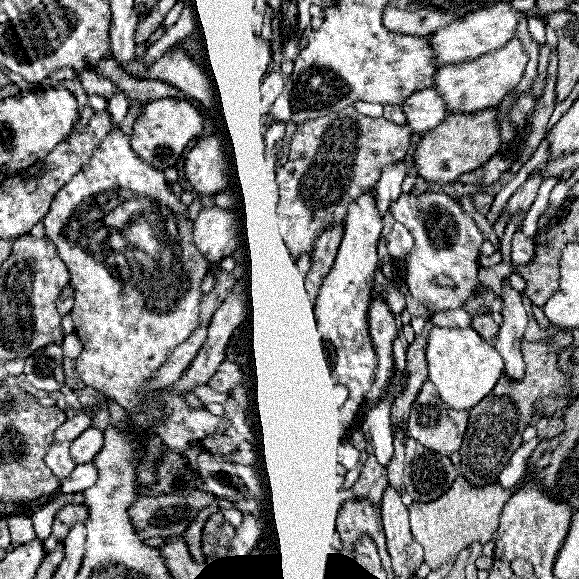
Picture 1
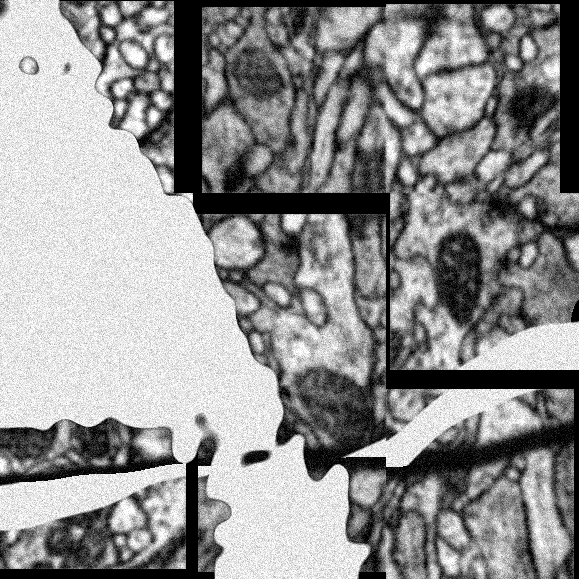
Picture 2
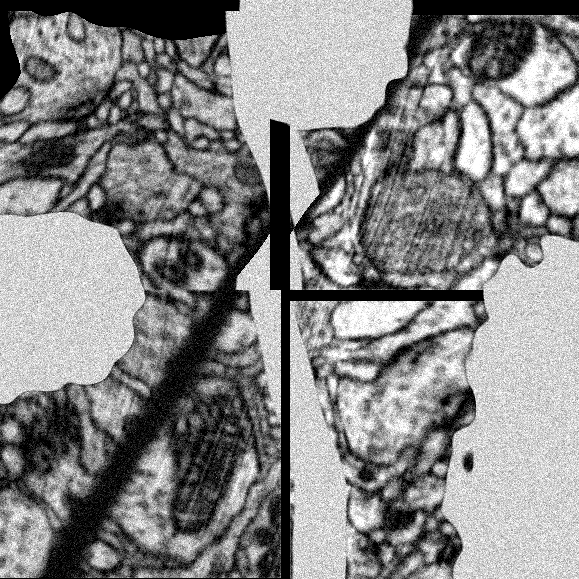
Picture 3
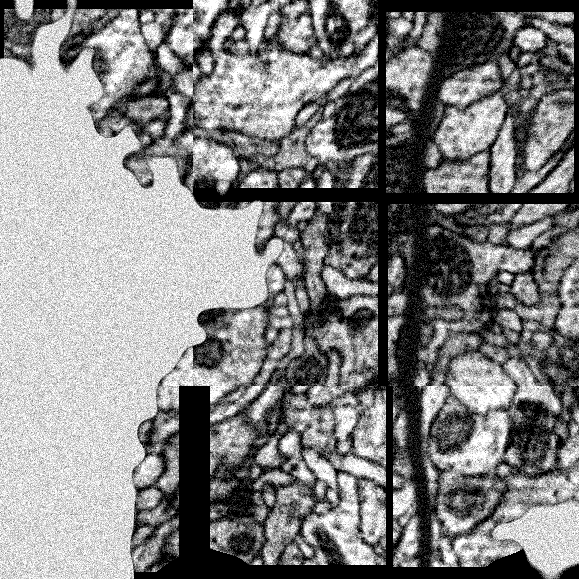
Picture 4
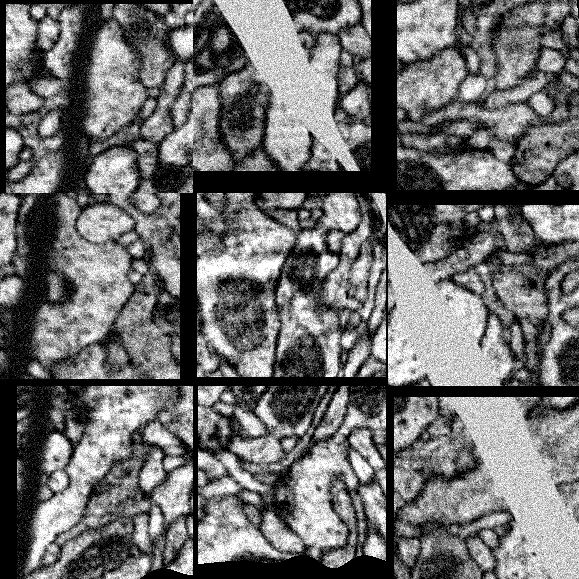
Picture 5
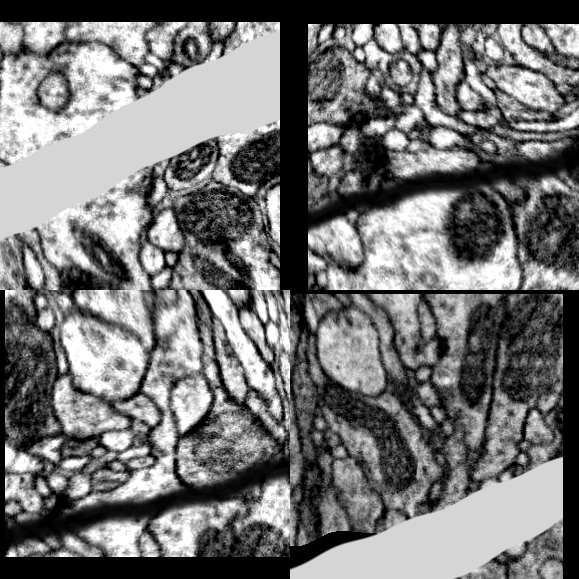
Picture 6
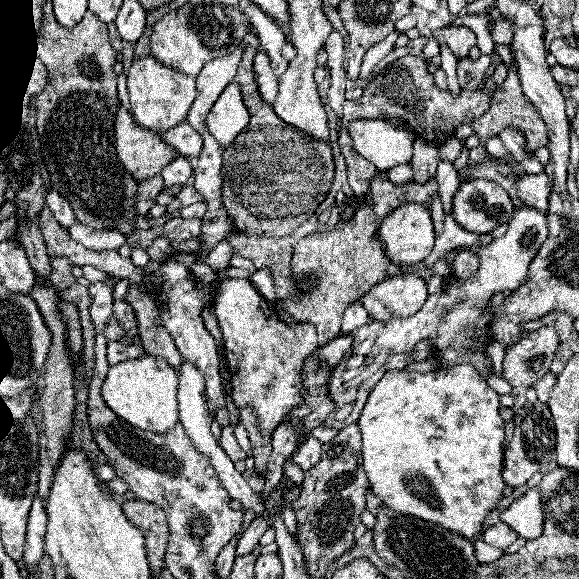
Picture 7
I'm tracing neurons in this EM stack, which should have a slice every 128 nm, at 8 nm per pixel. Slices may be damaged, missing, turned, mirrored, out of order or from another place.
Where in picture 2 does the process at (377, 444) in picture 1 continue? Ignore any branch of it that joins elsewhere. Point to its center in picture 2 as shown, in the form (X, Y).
(450, 560)

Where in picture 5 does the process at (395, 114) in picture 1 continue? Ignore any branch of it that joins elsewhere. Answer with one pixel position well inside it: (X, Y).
(348, 79)

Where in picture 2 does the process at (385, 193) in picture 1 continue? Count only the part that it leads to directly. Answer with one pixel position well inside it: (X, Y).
(424, 190)

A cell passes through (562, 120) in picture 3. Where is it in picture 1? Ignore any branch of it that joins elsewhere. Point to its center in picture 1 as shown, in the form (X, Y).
(479, 84)

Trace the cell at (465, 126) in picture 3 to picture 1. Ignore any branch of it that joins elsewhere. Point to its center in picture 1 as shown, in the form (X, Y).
(340, 348)

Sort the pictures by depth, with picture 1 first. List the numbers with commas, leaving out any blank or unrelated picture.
1, 4, 5, 2, 6, 7, 3

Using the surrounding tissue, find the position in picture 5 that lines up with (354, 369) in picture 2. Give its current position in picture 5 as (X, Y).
(259, 255)

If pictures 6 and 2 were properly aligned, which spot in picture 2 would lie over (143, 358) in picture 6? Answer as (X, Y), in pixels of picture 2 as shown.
(425, 79)

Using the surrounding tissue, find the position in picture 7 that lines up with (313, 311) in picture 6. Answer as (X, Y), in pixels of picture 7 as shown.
(109, 359)

